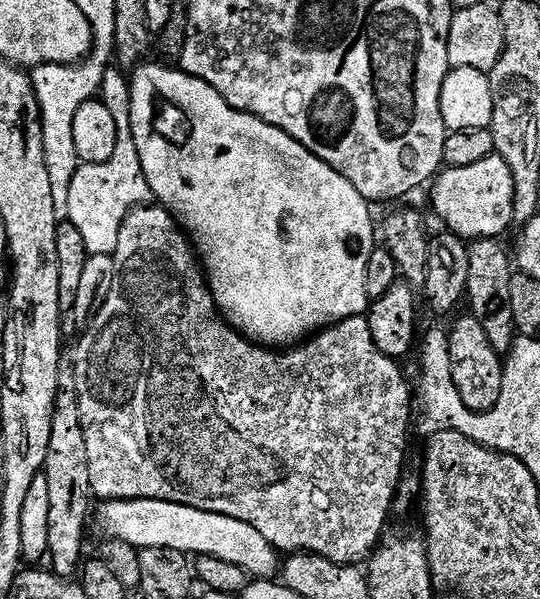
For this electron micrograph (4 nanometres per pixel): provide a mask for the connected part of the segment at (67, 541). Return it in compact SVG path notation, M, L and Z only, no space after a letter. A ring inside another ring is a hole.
M62 389L57 393L57 407L51 421L51 449L47 449L43 474L47 477L51 500L47 524L47 563L53 574L69 581L78 574L83 562L81 542L85 539L85 522L89 519L89 499L93 489L87 461L87 441L83 437L81 414L77 408L77 393L72 389Z

